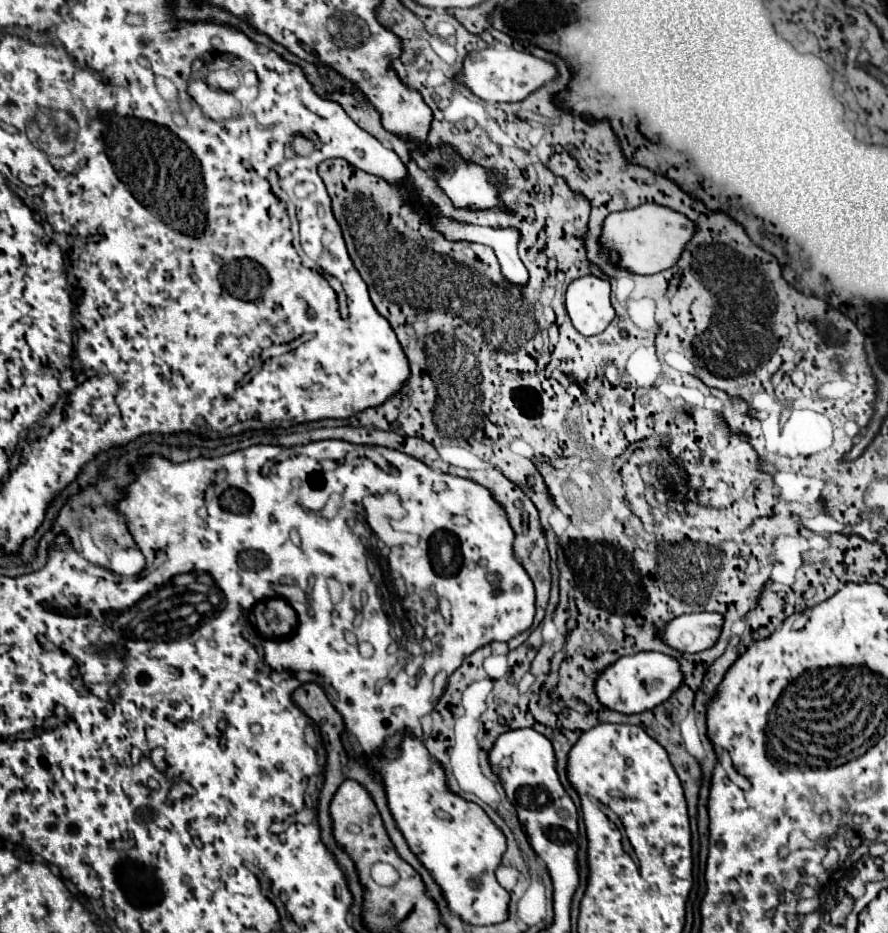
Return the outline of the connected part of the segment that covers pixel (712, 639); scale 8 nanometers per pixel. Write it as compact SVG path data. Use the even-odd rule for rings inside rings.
M705 611L673 619L659 635L673 649L685 653L699 653L711 649L719 641L721 629L723 629L723 615Z

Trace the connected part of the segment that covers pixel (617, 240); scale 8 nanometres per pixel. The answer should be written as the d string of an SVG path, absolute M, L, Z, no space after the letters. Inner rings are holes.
M645 203L635 209L611 213L603 225L601 245L617 251L621 267L639 275L653 275L675 267L679 253L683 253L683 245L687 245L693 235L695 223L689 217L683 217L683 213L675 213L675 209L667 209L663 205Z

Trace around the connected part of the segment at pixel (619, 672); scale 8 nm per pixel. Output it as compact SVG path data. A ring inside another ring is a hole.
M647 651L647 653L637 653L631 657L621 657L617 663L613 663L609 669L605 669L595 685L599 701L619 713L643 713L649 709L655 709L663 701L679 689L683 683L683 671L681 665L675 657Z

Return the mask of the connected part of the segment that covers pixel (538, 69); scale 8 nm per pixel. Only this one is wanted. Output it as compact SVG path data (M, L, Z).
M487 47L467 55L463 63L463 75L459 77L459 81L483 101L519 103L523 101L523 97L529 97L535 89L551 83L555 77L559 77L559 71L551 61L543 61L531 53L521 53L515 49Z

